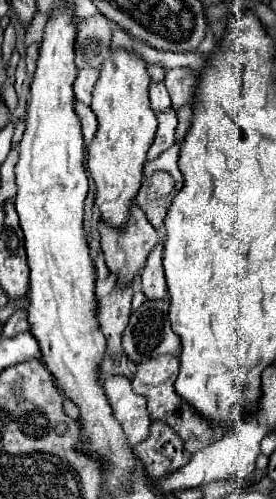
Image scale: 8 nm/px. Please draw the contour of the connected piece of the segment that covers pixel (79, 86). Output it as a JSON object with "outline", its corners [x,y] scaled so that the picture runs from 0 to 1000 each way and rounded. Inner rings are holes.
{"outline":[[[293,138],[272,158],[272,198],[286,206],[330,206],[330,182],[359,154],[359,138]]]}

